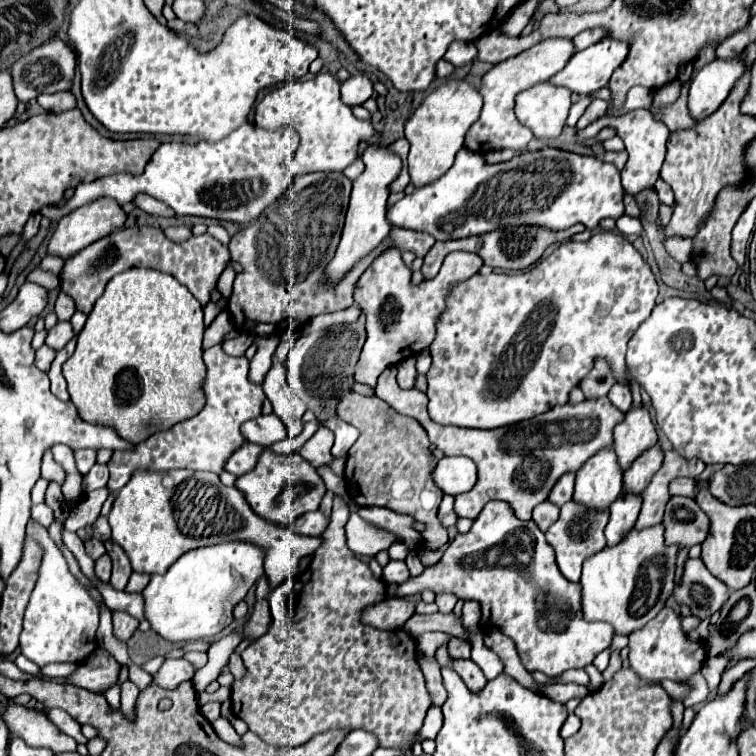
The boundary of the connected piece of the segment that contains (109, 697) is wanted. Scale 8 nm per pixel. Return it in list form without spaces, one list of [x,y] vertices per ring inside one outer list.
[[[113,685],[108,688],[104,696],[110,705],[110,711],[114,711],[120,708],[120,686]]]

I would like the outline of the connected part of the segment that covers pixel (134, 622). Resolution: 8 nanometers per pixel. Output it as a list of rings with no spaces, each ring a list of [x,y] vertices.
[[[114,611],[112,613],[112,619],[114,619],[114,637],[118,641],[124,641],[126,643],[132,637],[132,633],[138,629],[138,619],[134,619],[128,613]]]

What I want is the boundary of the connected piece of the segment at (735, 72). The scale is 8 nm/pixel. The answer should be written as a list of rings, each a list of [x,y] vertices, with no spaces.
[[[740,55],[730,61],[714,59],[712,63],[704,65],[690,85],[688,111],[692,119],[700,121],[712,115],[722,105],[732,85],[740,79],[742,71],[744,65],[740,63]]]

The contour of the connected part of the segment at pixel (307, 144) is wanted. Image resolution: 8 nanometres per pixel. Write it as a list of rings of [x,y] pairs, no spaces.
[[[318,73],[308,81],[292,81],[270,91],[256,105],[256,125],[266,131],[294,127],[300,135],[300,147],[294,157],[284,161],[286,175],[296,179],[316,171],[344,171],[358,159],[358,145],[366,141],[370,147],[380,145],[380,133],[370,121],[360,121],[352,115],[352,109],[342,103],[340,83],[330,73]]]

